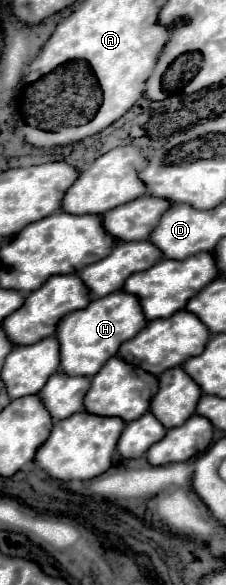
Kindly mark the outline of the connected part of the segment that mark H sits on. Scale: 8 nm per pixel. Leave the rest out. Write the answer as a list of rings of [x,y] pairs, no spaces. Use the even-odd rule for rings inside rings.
[[[124,291],[94,299],[88,307],[68,313],[60,319],[56,329],[56,339],[60,343],[60,371],[64,375],[96,375],[100,367],[118,353],[118,347],[126,339],[132,339],[144,325],[146,319],[142,319],[138,299],[134,299],[134,295],[126,295]]]

